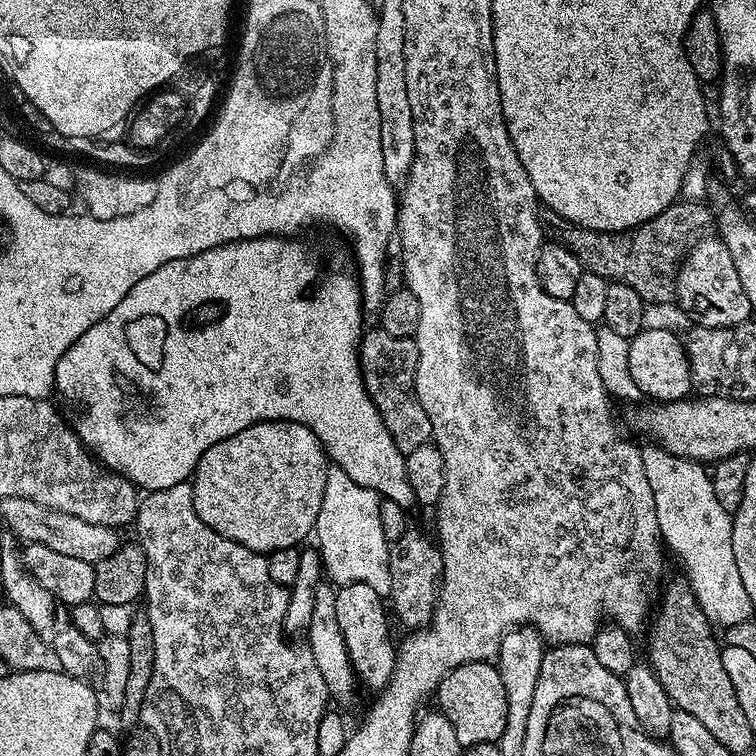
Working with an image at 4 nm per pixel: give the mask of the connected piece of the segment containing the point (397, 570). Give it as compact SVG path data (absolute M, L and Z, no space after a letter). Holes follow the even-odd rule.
M409 530L402 538L388 545L390 558L390 604L396 607L396 616L405 624L405 629L427 628L436 609L436 596L440 593L440 576L444 573L442 554L431 539L427 540L420 532ZM432 543L432 544L431 544Z

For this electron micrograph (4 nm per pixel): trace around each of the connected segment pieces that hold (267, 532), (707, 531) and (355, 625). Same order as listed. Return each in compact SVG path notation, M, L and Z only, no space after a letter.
M262 420L259 424L242 430L242 434L234 434L214 446L210 446L210 450L206 450L206 454L202 454L196 471L190 477L192 493L194 494L194 510L198 510L198 518L202 518L202 522L206 522L206 526L210 526L210 530L222 534L222 538L230 538L255 552L267 554L274 550L294 548L303 545L305 543L303 540L307 536L309 539L313 535L316 519L318 518L318 510L322 510L322 494L326 490L326 474L329 467L330 461L324 454L324 448L320 444L320 440L306 426L289 420Z
M655 442L645 443L640 453L642 454L642 467L646 469L646 482L650 482L650 491L654 493L658 530L667 551L671 555L673 552L680 559L685 572L683 575L692 589L698 606L702 606L702 614L706 614L706 618L713 622L719 622L719 620L739 622L753 619L754 606L750 602L750 594L746 594L746 586L742 586L742 574L738 574L738 562L734 562L733 513L722 510L718 497L714 495L709 469L701 461L687 460L670 454Z
M346 584L336 588L336 617L338 618L338 630L346 642L348 657L352 659L352 668L356 671L356 679L361 685L368 688L382 690L390 682L394 662L396 661L397 645L392 644L392 632L388 629L388 616L384 613L386 608L385 597L379 596L371 586L361 584Z

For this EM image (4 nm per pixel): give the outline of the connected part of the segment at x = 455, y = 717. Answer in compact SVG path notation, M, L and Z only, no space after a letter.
M487 660L470 662L450 670L446 678L442 678L439 688L434 693L439 711L454 726L454 734L458 734L458 742L462 745L478 742L497 743L506 730L506 686L502 686L502 674L495 663Z

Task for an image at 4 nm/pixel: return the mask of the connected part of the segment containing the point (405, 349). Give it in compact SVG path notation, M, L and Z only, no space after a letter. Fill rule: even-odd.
M378 326L369 327L360 337L360 373L366 390L382 418L394 446L407 453L418 450L418 446L432 439L432 427L422 402L416 397L416 367L418 366L418 346L412 338L394 338ZM369 331L369 332L368 332Z

